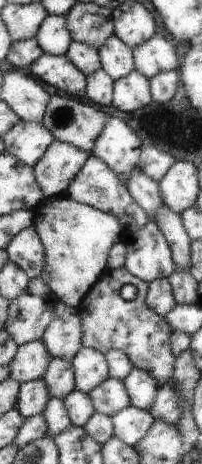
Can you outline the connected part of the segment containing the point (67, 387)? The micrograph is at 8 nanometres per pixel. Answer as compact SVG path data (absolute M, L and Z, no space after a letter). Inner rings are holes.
M53 357L44 379L49 383L49 390L55 398L65 400L77 390L76 370L73 361Z

